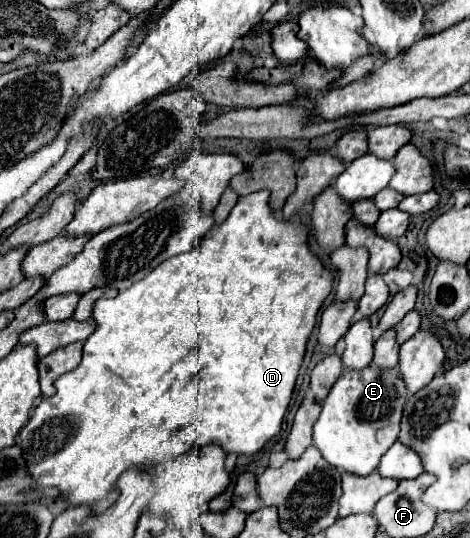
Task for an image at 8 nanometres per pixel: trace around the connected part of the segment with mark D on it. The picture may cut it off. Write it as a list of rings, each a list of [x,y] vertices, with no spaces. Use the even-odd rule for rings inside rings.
[[[261,190],[241,196],[237,200],[237,206],[227,216],[227,220],[219,226],[213,226],[203,236],[203,240],[195,244],[193,250],[161,262],[155,270],[151,270],[151,274],[147,274],[147,278],[135,282],[127,290],[119,292],[115,298],[99,298],[95,302],[93,318],[97,322],[97,328],[83,342],[83,360],[75,370],[55,380],[57,394],[51,398],[43,398],[41,404],[33,410],[25,428],[21,430],[23,456],[37,486],[41,488],[55,486],[59,488],[61,500],[65,504],[73,504],[73,506],[89,504],[97,512],[103,512],[115,502],[117,496],[117,492],[113,490],[115,480],[133,466],[149,470],[165,462],[167,458],[187,452],[195,444],[199,446],[219,444],[227,454],[235,452],[249,456],[259,452],[273,436],[281,432],[283,416],[287,412],[293,394],[293,386],[305,356],[305,348],[317,322],[317,312],[333,288],[333,272],[327,266],[323,266],[323,262],[309,250],[307,244],[309,226],[293,220],[277,220],[275,212],[269,206],[269,194],[271,194],[269,190]]]

